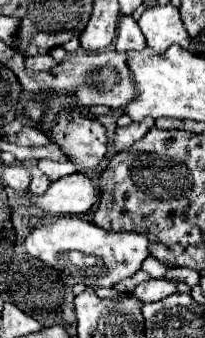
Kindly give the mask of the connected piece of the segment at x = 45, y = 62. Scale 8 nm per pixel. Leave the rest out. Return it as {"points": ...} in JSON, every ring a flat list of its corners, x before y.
{"points":[[46,54,46,56,32,56,32,58,26,58,26,66,32,68,32,70,50,70,54,68,58,62]]}

